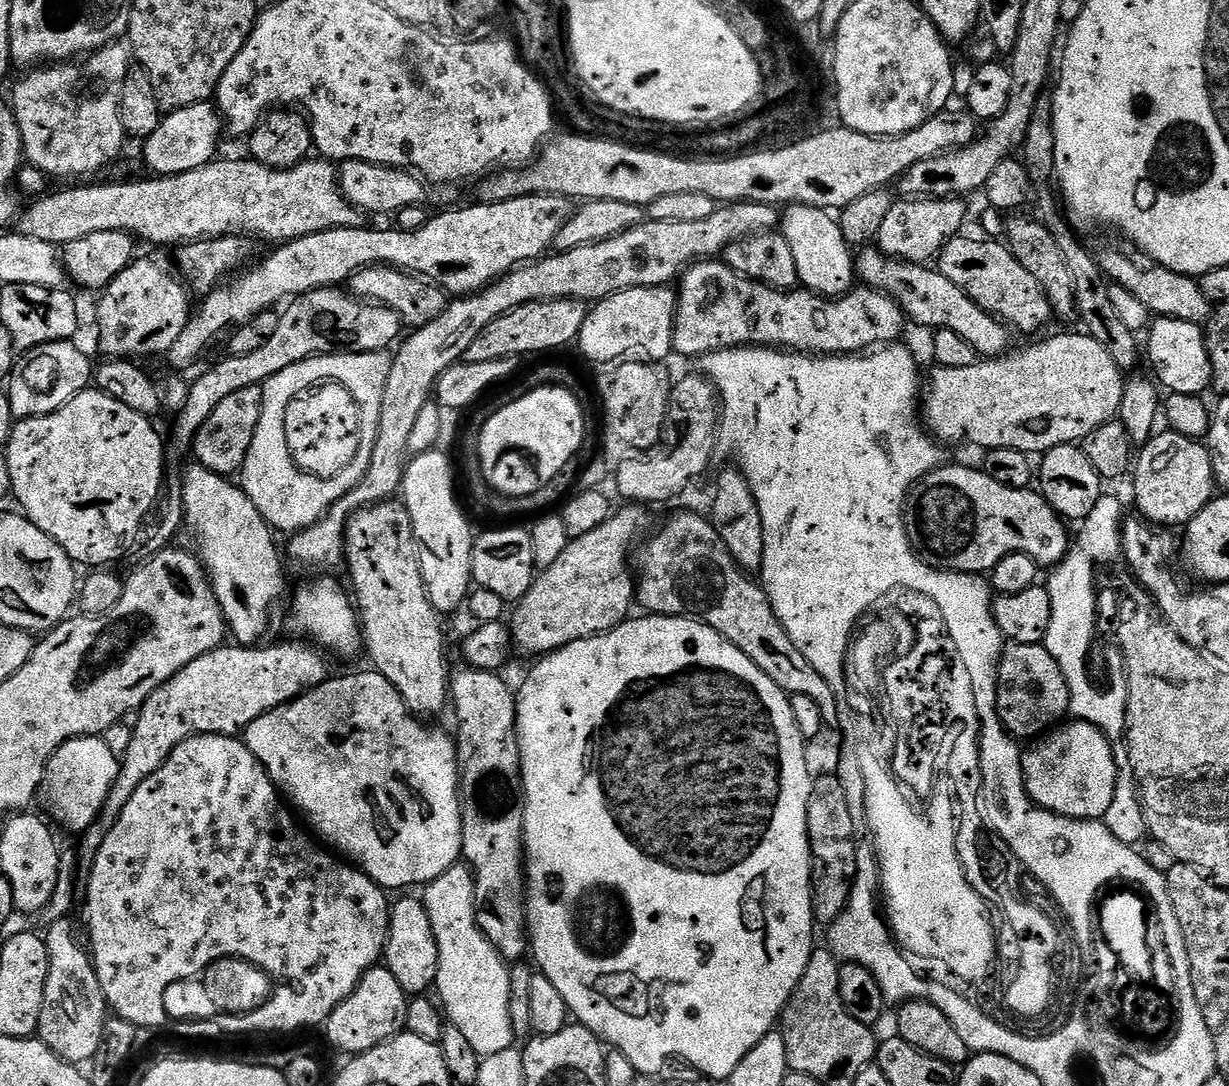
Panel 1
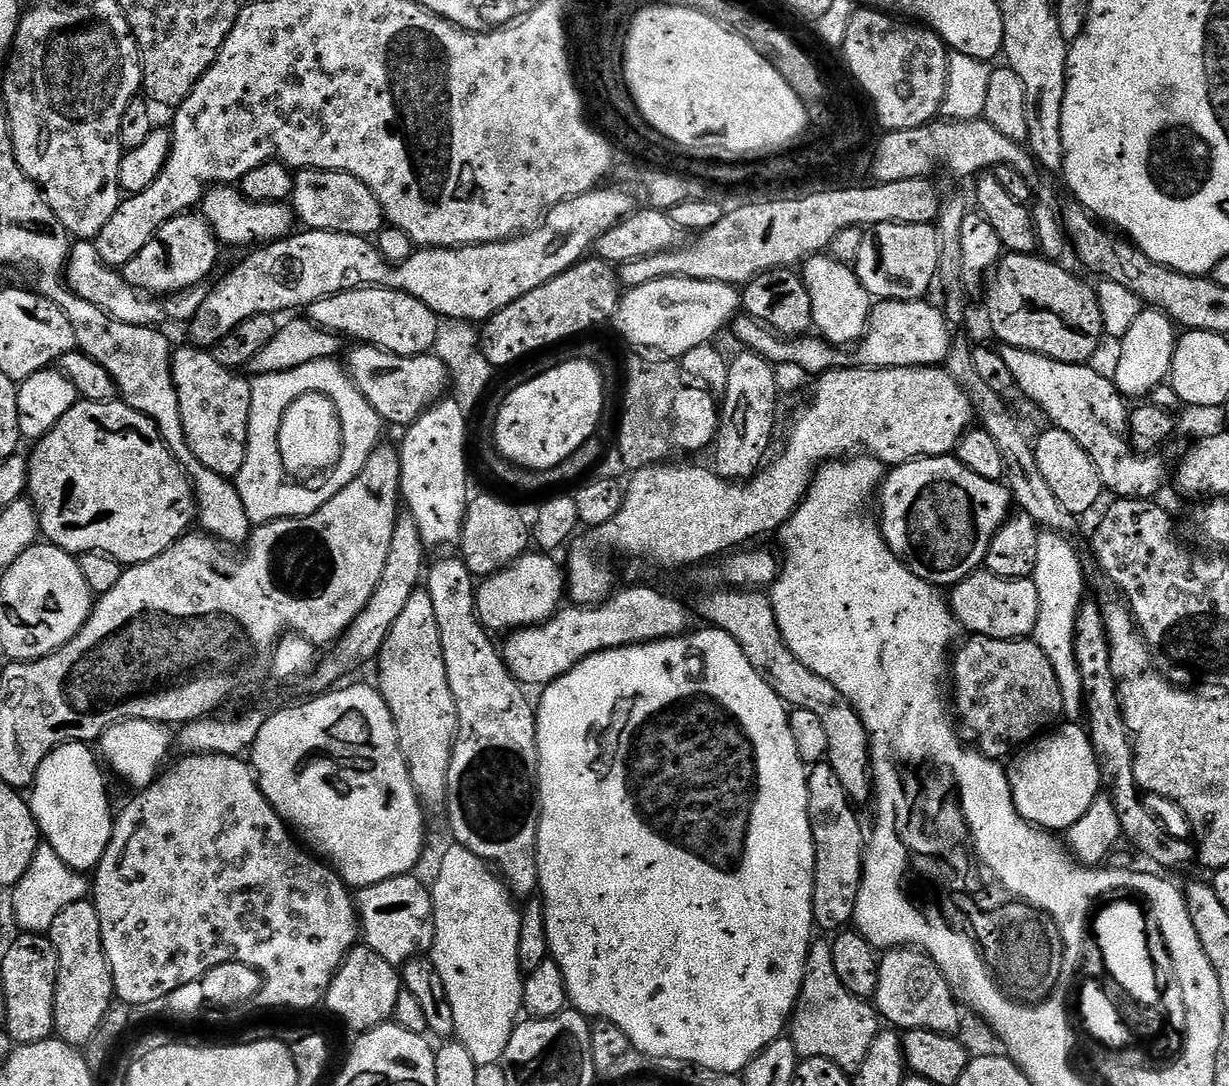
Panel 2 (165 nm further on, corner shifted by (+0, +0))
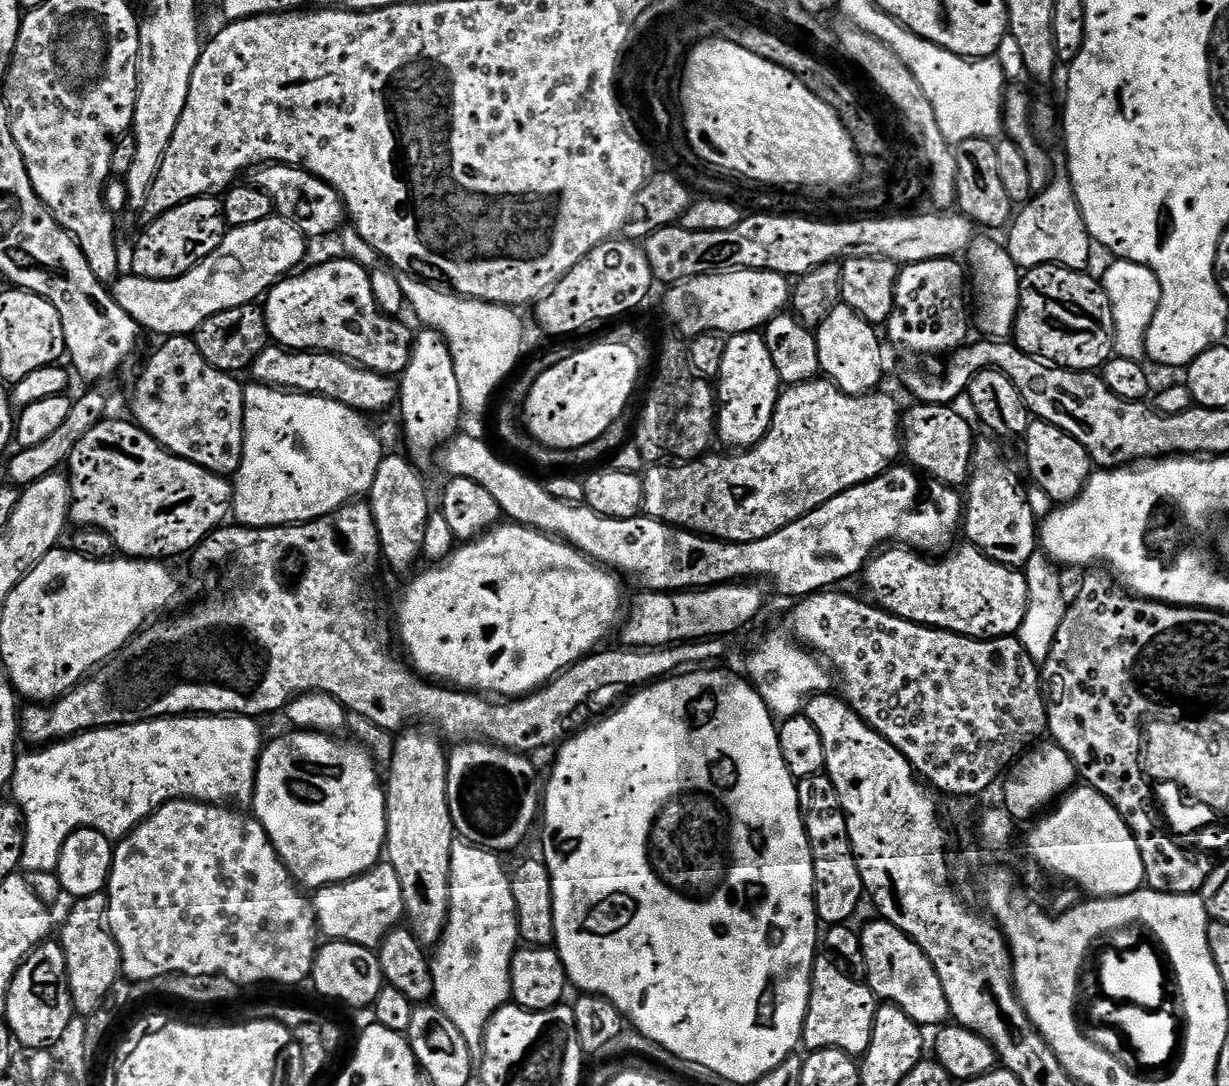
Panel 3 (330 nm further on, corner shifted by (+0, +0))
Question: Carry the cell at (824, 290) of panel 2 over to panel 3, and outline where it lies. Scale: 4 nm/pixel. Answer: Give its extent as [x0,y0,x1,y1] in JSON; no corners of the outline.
[815,302,884,396]

